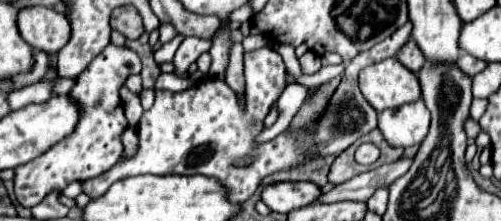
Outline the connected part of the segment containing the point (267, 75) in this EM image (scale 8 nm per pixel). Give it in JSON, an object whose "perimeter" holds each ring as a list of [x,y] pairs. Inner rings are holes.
{"perimeter":[[[406,22],[402,28],[398,28],[392,36],[388,36],[386,40],[382,40],[380,44],[376,44],[374,48],[358,54],[354,60],[350,60],[346,64],[346,70],[342,74],[342,80],[338,84],[338,88],[334,90],[326,110],[322,112],[322,116],[310,126],[310,128],[298,128],[298,130],[290,130],[286,128],[282,134],[278,134],[274,140],[256,144],[256,138],[264,132],[264,118],[270,110],[270,106],[278,100],[278,96],[282,94],[284,86],[286,86],[286,66],[282,62],[282,56],[272,50],[272,48],[260,48],[260,50],[252,50],[244,54],[244,80],[246,80],[246,88],[244,88],[244,106],[238,102],[238,94],[228,88],[228,84],[224,84],[224,80],[214,80],[214,78],[206,78],[202,82],[198,82],[194,88],[186,88],[186,92],[168,92],[168,90],[158,90],[156,92],[156,102],[154,106],[142,114],[140,118],[140,148],[132,158],[124,158],[118,160],[118,164],[114,164],[114,168],[110,168],[108,172],[102,172],[102,176],[84,180],[84,194],[88,194],[90,198],[98,198],[102,194],[106,194],[106,190],[128,176],[138,176],[138,174],[206,174],[206,176],[214,176],[218,178],[228,190],[230,190],[230,200],[232,202],[244,202],[248,200],[256,188],[260,186],[260,182],[276,172],[290,172],[296,168],[302,168],[304,162],[308,160],[308,154],[312,156],[338,156],[342,154],[346,148],[350,148],[360,136],[368,134],[370,130],[376,128],[376,120],[378,114],[376,110],[366,102],[366,98],[362,96],[360,88],[358,88],[358,74],[362,68],[372,66],[384,58],[394,56],[410,38],[412,32],[412,22]],[[240,158],[250,158],[252,162],[246,166],[238,166],[236,162]]]}

